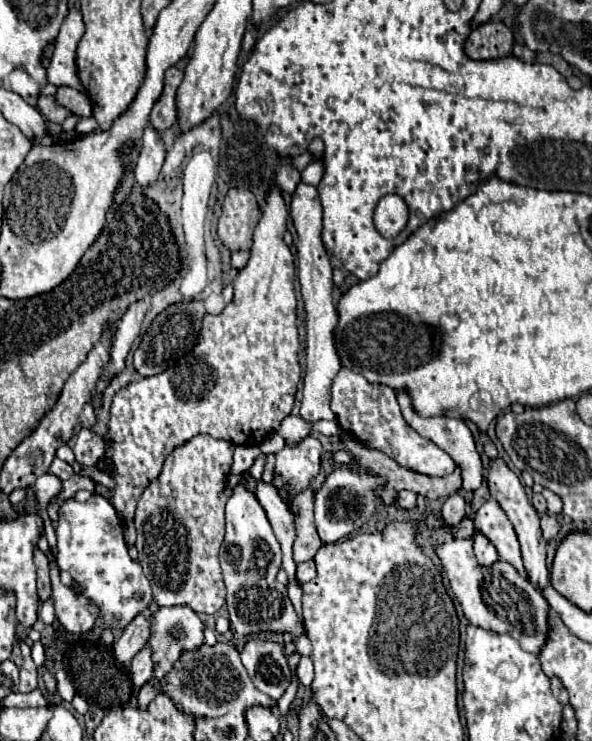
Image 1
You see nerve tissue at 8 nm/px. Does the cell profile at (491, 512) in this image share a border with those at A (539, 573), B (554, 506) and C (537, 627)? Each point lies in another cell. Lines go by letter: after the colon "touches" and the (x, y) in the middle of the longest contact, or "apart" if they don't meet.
A: touches (514, 531)
B: apart
C: touches (513, 565)

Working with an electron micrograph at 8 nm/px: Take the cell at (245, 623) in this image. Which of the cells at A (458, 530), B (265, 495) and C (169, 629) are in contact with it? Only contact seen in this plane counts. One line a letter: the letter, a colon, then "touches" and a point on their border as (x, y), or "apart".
A: apart
B: touches (271, 528)
C: apart

